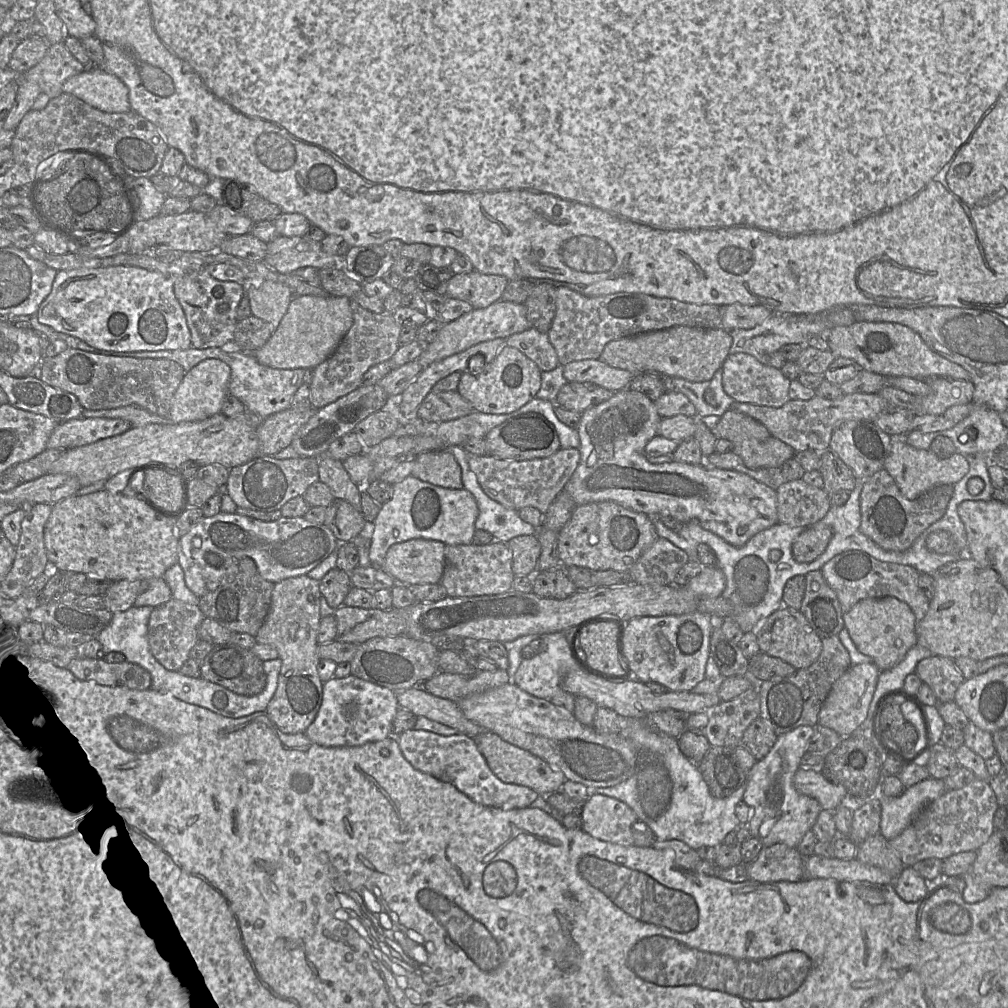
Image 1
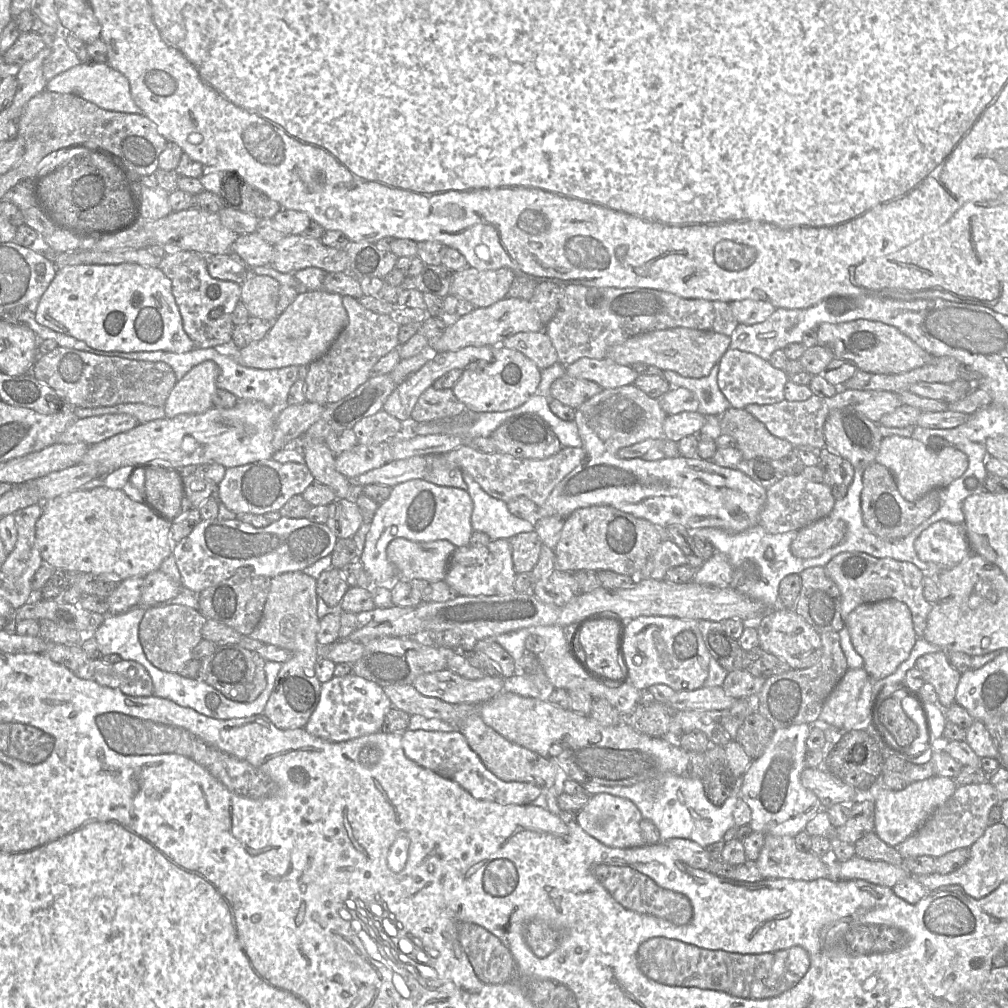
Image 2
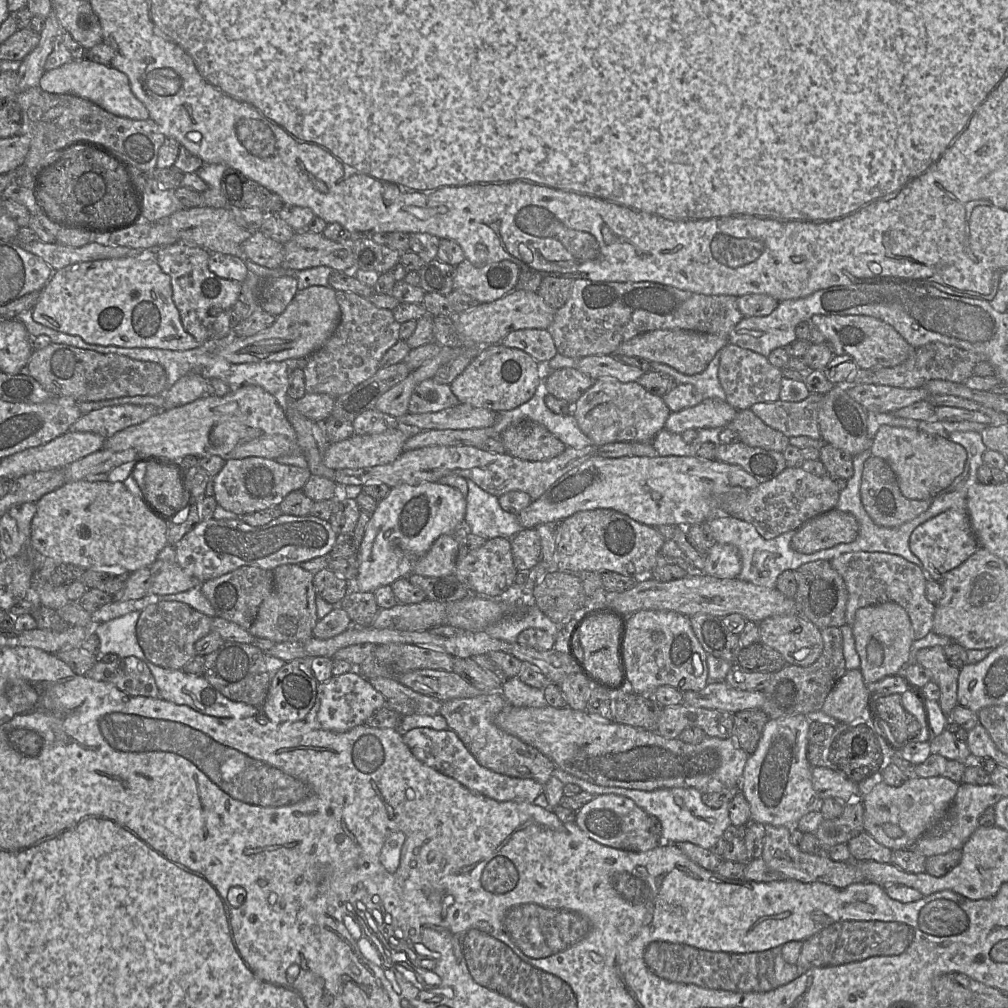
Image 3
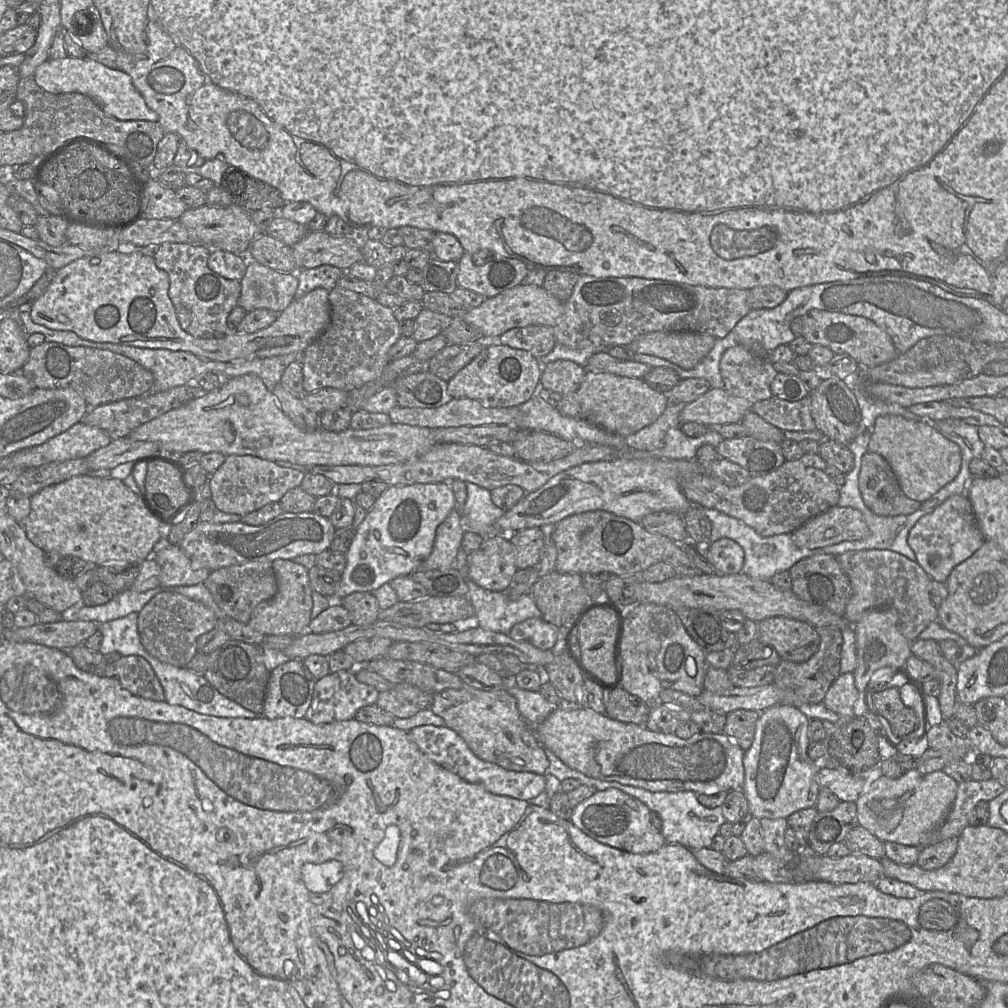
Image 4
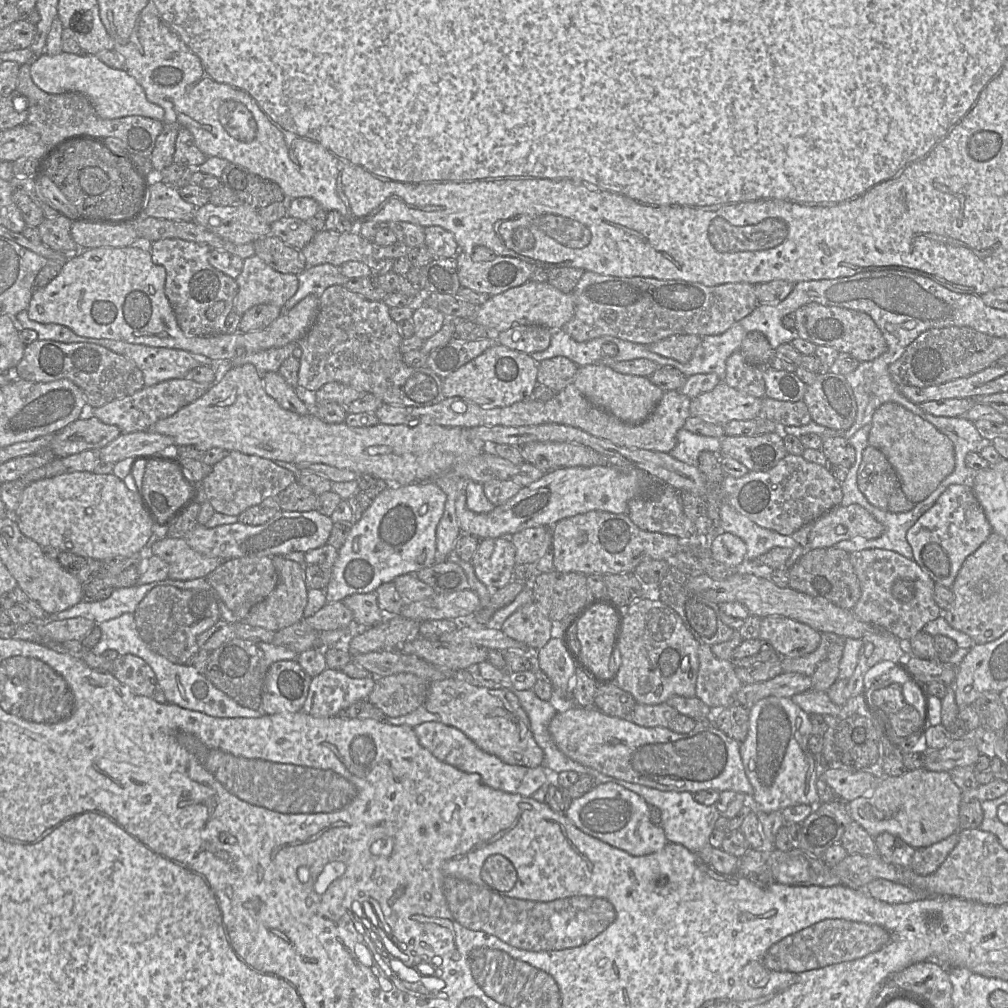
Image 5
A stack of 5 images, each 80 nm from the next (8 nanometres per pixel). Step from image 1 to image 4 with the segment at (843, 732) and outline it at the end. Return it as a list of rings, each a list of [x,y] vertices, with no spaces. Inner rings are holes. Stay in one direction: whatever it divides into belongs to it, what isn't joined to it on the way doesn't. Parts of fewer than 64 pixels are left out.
[[[849,672],[841,674],[833,682],[826,693],[823,703],[841,718],[850,718],[854,715],[862,715],[864,695],[864,691],[862,695],[858,692],[853,672]]]

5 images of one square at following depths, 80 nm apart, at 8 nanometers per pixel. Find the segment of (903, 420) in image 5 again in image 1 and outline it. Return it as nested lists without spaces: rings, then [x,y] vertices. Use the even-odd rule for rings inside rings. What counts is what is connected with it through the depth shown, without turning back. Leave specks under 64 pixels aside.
[[[906,440],[891,443],[890,453],[884,463],[884,469],[909,500],[914,500],[937,486],[954,485],[968,473],[969,468],[969,462],[964,455],[955,453],[949,458],[941,459],[931,450],[920,450],[910,446]]]

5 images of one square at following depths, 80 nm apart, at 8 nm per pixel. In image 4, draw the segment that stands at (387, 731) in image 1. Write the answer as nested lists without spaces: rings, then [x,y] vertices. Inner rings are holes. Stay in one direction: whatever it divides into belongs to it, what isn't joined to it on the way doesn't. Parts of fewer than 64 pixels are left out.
[[[354,670],[330,672],[315,681],[312,701],[304,718],[313,724],[350,720],[360,708],[376,704],[378,695],[379,692],[373,686],[356,679]]]

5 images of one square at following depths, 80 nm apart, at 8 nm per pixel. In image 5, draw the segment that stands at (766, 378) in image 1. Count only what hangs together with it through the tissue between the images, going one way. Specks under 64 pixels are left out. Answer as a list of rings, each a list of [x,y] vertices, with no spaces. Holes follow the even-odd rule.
[[[739,350],[735,351],[726,361],[724,382],[740,392],[763,399],[766,397],[763,368],[749,364]]]

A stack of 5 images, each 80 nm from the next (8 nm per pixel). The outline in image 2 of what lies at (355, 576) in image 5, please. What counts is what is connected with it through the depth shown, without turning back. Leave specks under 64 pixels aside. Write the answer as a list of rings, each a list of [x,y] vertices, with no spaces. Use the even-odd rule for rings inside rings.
[[[413,479],[391,488],[389,497],[379,504],[366,535],[360,560],[375,585],[390,585],[397,579],[394,565],[388,560],[388,544],[397,538],[413,542],[447,540],[456,548],[467,547],[473,532],[473,501],[465,490],[443,487],[424,479]]]

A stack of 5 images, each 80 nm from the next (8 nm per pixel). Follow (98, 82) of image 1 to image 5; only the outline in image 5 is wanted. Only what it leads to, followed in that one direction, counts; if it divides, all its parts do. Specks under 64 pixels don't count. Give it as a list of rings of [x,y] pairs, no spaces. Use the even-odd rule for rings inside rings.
[[[62,52],[56,56],[43,54],[30,62],[30,74],[37,87],[49,94],[77,92],[86,95],[102,119],[143,116],[164,120],[164,109],[150,102],[142,86],[127,71],[114,69],[93,54]]]

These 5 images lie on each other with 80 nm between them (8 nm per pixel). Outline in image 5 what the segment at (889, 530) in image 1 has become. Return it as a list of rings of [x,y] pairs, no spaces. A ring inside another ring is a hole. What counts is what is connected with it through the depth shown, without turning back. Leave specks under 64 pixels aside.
[[[872,446],[863,450],[857,485],[868,502],[881,510],[903,513],[915,507],[902,491],[899,477],[887,457]]]

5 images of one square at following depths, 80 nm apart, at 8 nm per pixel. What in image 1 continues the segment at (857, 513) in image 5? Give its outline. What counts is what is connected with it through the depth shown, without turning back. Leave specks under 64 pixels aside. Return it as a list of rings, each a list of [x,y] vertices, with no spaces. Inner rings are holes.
[[[821,523],[806,528],[793,542],[794,559],[799,563],[813,562],[825,551],[832,535],[831,529]]]

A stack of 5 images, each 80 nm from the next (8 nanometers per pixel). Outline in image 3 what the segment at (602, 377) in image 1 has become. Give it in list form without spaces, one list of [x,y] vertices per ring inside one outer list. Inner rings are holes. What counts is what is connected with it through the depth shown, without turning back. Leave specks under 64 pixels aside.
[[[613,354],[581,358],[576,368],[593,380],[613,377],[623,383],[637,381],[644,374],[640,368],[625,364],[618,355]]]

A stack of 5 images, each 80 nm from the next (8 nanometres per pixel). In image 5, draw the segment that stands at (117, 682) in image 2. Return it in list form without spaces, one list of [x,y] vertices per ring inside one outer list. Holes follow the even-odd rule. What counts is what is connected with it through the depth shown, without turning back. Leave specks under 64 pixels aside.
[[[132,654],[120,655],[113,663],[112,675],[133,692],[158,703],[168,703],[155,672],[142,658]]]

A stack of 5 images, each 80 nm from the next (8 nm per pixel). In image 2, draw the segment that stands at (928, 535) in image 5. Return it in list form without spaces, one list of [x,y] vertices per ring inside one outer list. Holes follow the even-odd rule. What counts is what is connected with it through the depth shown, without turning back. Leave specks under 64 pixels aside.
[[[945,520],[923,530],[914,548],[921,561],[936,565],[936,572],[957,565],[972,553],[965,526]]]

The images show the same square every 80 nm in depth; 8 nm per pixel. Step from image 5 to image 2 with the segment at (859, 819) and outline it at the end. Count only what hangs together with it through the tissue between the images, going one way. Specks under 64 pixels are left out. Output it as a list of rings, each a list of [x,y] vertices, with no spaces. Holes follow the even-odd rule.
[[[933,775],[927,779],[908,783],[899,791],[883,787],[875,803],[874,833],[889,846],[895,847],[915,833],[930,815],[957,789],[954,779]]]

